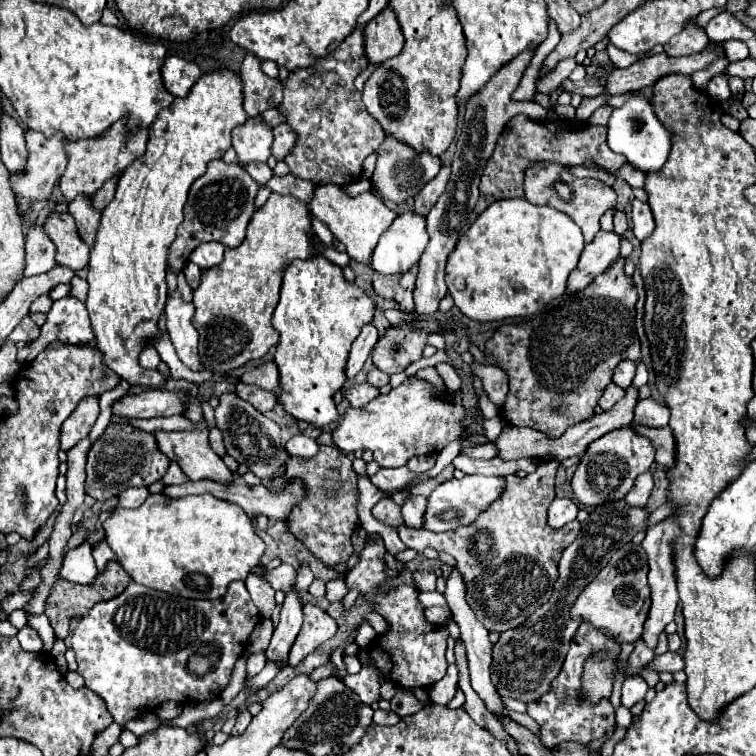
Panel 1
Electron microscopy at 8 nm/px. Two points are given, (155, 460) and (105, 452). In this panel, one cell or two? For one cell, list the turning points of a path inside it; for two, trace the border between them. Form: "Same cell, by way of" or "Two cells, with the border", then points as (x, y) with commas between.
Same cell, by way of (130, 461)

